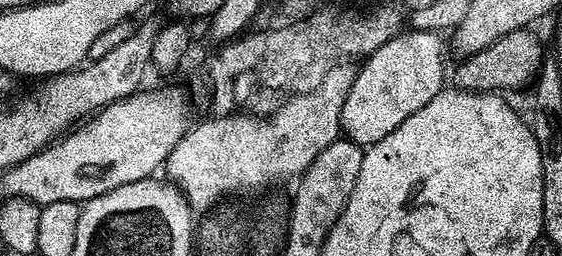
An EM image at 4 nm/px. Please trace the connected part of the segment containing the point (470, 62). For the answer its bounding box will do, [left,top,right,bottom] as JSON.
[455,28,545,94]

